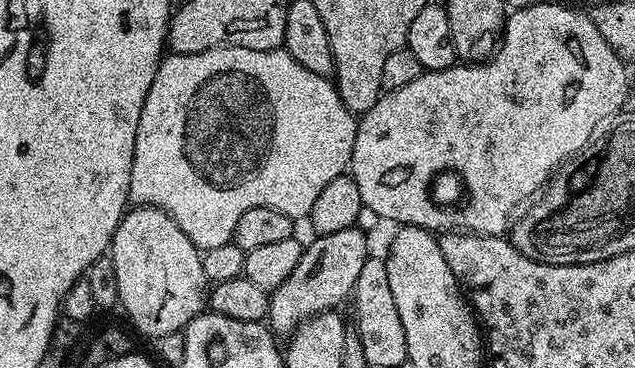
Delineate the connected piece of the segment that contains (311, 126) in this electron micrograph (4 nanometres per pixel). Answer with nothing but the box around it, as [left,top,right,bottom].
[130,45,358,251]

